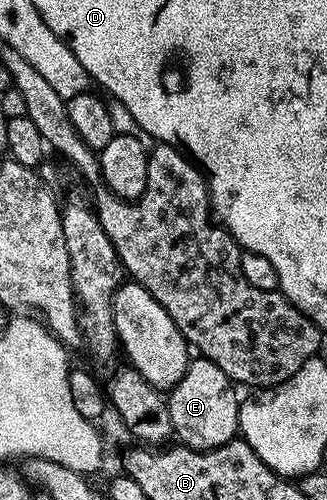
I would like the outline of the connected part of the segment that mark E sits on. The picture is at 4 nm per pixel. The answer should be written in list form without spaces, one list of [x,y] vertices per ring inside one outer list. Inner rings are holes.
[[[202,355],[196,356],[196,358],[196,361],[194,358],[188,364],[185,375],[181,375],[179,382],[169,391],[167,397],[169,419],[173,419],[174,436],[182,444],[188,445],[191,449],[216,449],[225,443],[236,440],[239,433],[239,402],[241,397],[240,394],[235,394],[236,382],[230,381],[225,375],[225,371],[221,371],[221,367],[217,367],[217,363],[208,361]]]

